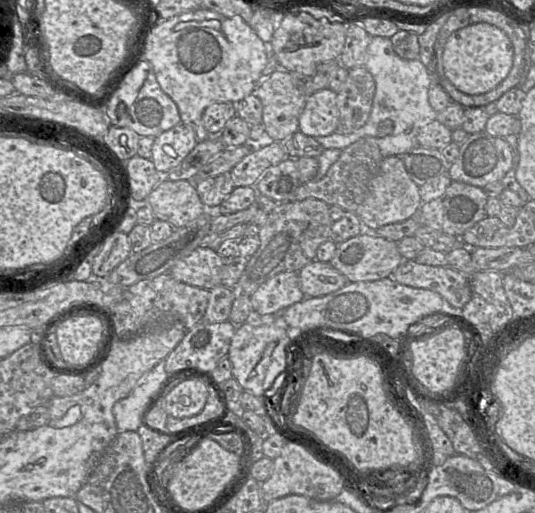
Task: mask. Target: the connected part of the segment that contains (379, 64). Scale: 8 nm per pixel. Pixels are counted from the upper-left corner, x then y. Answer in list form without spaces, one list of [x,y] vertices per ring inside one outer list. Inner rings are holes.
[[[372,37],[366,51],[364,67],[374,78],[376,90],[369,119],[360,129],[352,134],[341,134],[337,131],[327,136],[314,137],[325,149],[343,150],[365,136],[374,137],[383,158],[402,156],[415,146],[419,131],[437,118],[438,113],[428,101],[428,91],[431,87],[431,76],[419,59],[405,60],[393,50],[390,38]],[[390,119],[393,122],[392,134],[380,137],[378,125],[381,121]]]

